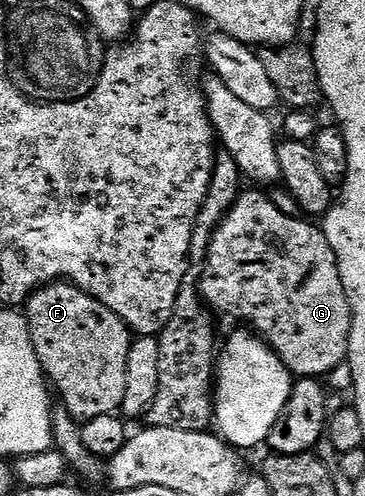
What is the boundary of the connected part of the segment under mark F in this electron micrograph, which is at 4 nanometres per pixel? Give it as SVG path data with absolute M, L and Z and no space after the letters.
M55 282L37 289L25 305L24 312L30 321L32 346L57 399L58 396L62 399L59 400L61 407L67 408L79 422L117 413L124 402L124 386L128 382L128 350L132 339L125 322L112 314L108 306L69 282Z

